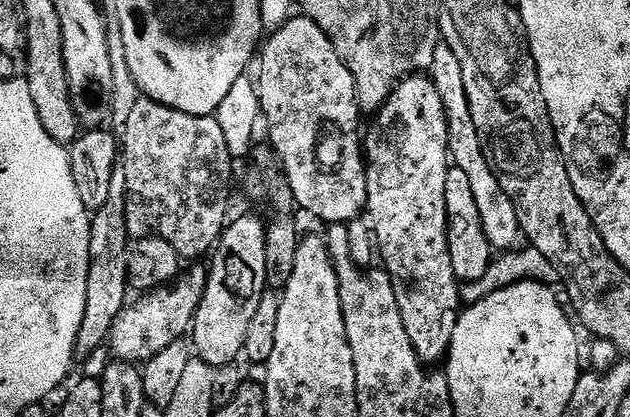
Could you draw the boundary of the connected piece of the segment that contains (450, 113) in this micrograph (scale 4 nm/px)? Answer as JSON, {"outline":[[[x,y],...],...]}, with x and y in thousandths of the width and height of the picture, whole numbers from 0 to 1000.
{"outline":[[[697,106],[692,134],[686,134],[679,182],[692,201],[692,221],[698,221],[698,240],[708,271],[714,329],[711,367],[719,396],[729,398],[743,422],[749,470],[756,470],[756,508],[762,508],[762,537],[768,547],[768,566],[775,566],[778,588],[786,602],[808,602],[821,583],[816,578],[825,571],[819,499],[813,499],[813,480],[806,480],[800,451],[794,451],[794,432],[787,432],[783,403],[771,391],[768,355],[756,317],[756,297],[749,297],[749,259],[743,259],[743,225],[737,221],[737,173],[730,173],[730,144],[724,144],[724,125],[717,125],[717,115],[706,106]]]}

